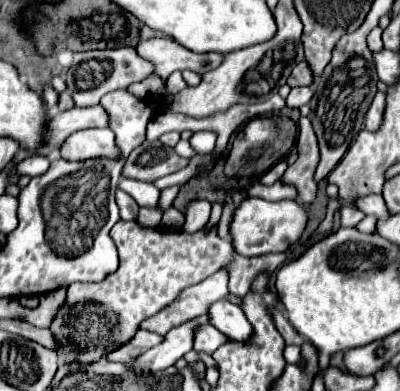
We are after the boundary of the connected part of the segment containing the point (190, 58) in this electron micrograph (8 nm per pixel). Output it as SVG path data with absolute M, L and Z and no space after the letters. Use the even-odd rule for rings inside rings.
M150 38L138 44L136 52L154 66L154 74L158 74L164 82L174 70L192 70L200 76L214 70L222 56L216 52L210 54L196 54L182 48L178 42L170 38Z

